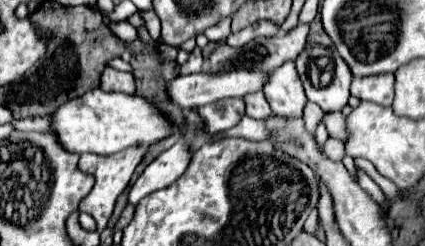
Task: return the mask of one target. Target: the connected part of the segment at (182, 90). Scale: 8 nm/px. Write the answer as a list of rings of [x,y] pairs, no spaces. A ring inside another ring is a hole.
[[[230,71],[220,75],[196,73],[172,79],[166,93],[180,109],[192,109],[218,99],[244,97],[246,93],[260,91],[264,81],[266,73],[260,71]]]

